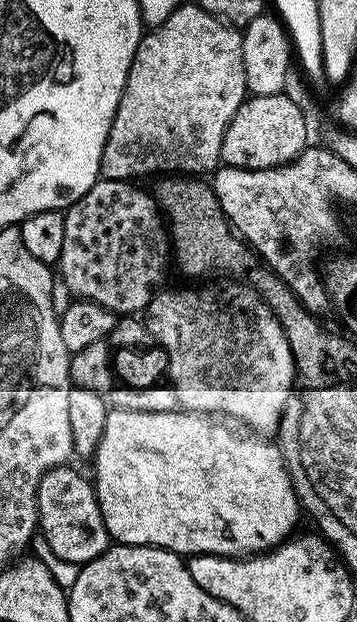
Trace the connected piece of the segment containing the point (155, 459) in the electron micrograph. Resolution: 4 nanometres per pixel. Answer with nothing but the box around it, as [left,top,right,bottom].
[91,408,299,558]

